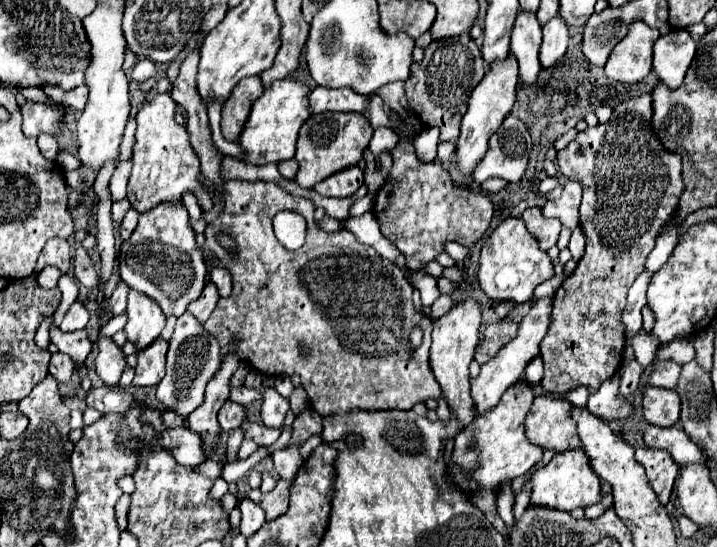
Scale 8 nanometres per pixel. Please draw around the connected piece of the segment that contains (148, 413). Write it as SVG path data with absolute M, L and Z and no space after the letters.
M144 408L144 418L142 418L142 420L144 420L144 422L148 422L148 424L152 424L152 426L156 428L156 432L162 432L162 430L164 430L164 424L162 424L162 420L160 420L158 410Z

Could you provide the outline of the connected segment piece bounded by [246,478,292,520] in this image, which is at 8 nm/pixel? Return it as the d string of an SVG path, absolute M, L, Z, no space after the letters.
M280 478L278 484L276 484L276 488L272 492L264 494L260 488L256 488L256 490L246 492L246 496L266 510L266 520L274 520L274 518L282 516L286 512L286 508L288 508L290 486L292 486L292 482Z

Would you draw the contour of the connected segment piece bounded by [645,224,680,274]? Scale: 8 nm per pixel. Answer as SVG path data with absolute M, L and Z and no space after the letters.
M674 224L666 232L662 232L662 236L658 236L656 246L650 252L650 256L648 256L648 260L645 263L645 269L650 274L656 274L668 262L672 250L678 244L678 236L680 236L680 226L674 226Z

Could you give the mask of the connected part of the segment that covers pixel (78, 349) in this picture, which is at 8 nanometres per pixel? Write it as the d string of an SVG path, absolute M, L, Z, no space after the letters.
M52 326L50 328L50 342L54 342L58 346L58 350L68 354L76 364L82 364L92 348L92 342L90 342L86 330L62 332L60 328Z

